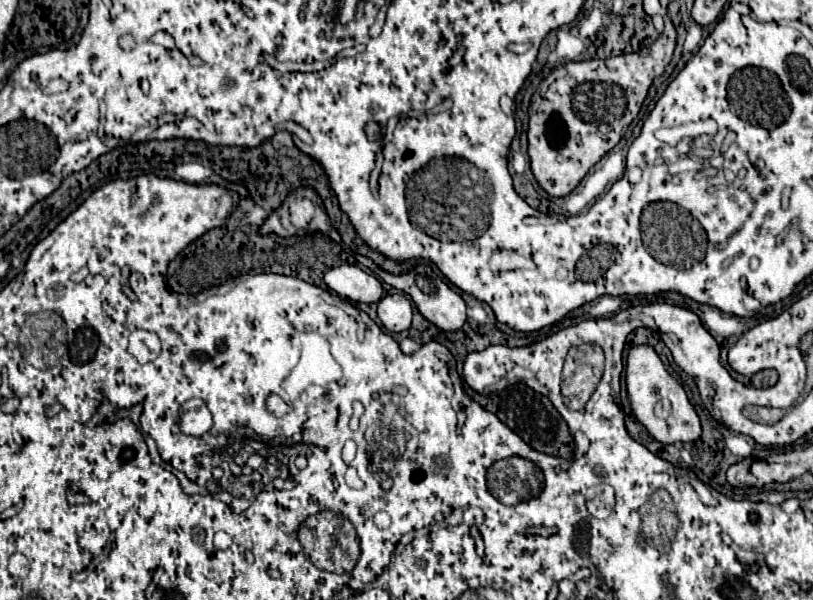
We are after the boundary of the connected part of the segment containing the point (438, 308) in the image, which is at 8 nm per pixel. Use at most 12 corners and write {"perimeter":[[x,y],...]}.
{"perimeter":[[368,257],[356,259],[385,283],[406,292],[428,322],[462,328],[466,304],[442,278],[434,292],[416,286],[416,273],[396,276]]}

